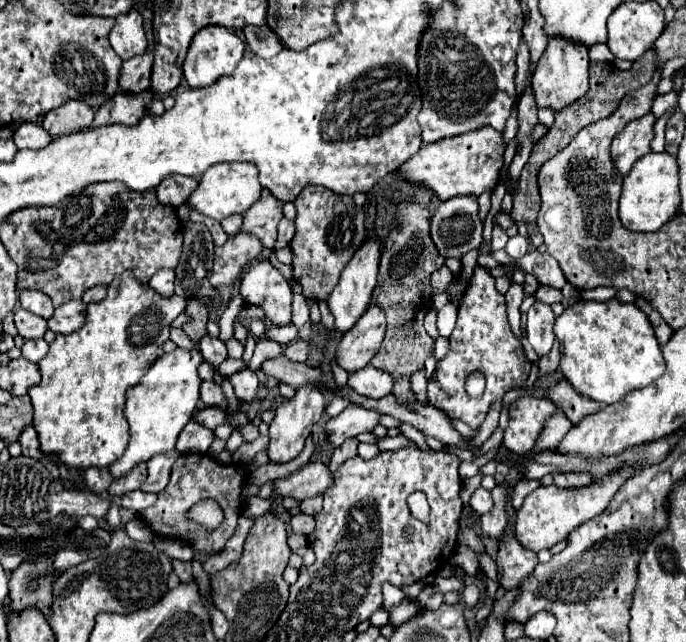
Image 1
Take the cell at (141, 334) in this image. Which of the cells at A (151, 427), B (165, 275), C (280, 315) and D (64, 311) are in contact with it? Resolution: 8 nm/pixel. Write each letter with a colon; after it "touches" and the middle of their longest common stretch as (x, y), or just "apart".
A: touches (124, 409)
B: touches (158, 292)
C: apart
D: touches (79, 327)

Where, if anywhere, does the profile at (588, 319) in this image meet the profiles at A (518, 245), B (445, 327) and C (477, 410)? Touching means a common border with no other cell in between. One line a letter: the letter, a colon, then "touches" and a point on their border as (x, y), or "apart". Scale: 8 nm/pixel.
A: apart
B: apart
C: apart

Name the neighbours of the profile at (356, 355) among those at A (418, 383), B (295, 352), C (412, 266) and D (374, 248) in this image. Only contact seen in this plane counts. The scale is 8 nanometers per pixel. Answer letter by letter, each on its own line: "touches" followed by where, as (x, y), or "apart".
A: apart
B: apart
C: touches (385, 329)
D: touches (358, 320)

